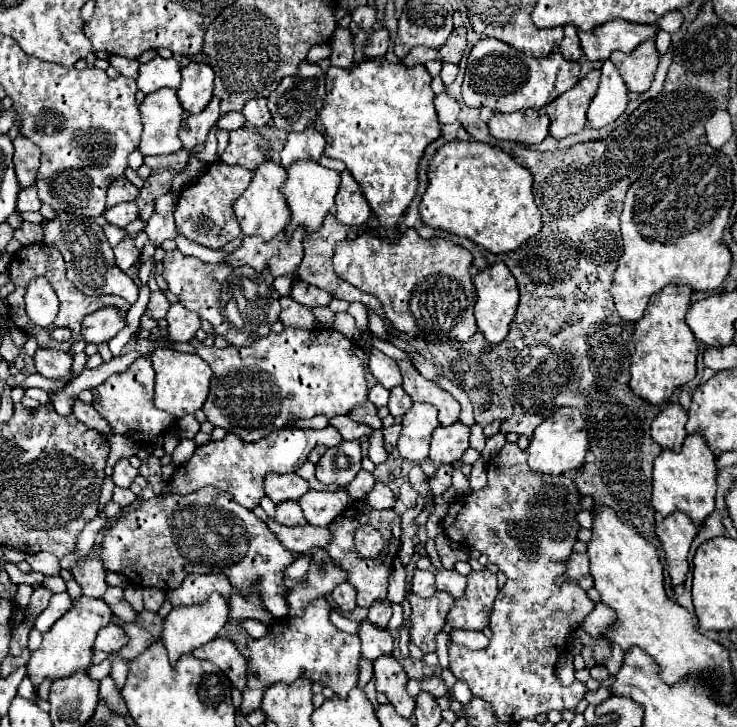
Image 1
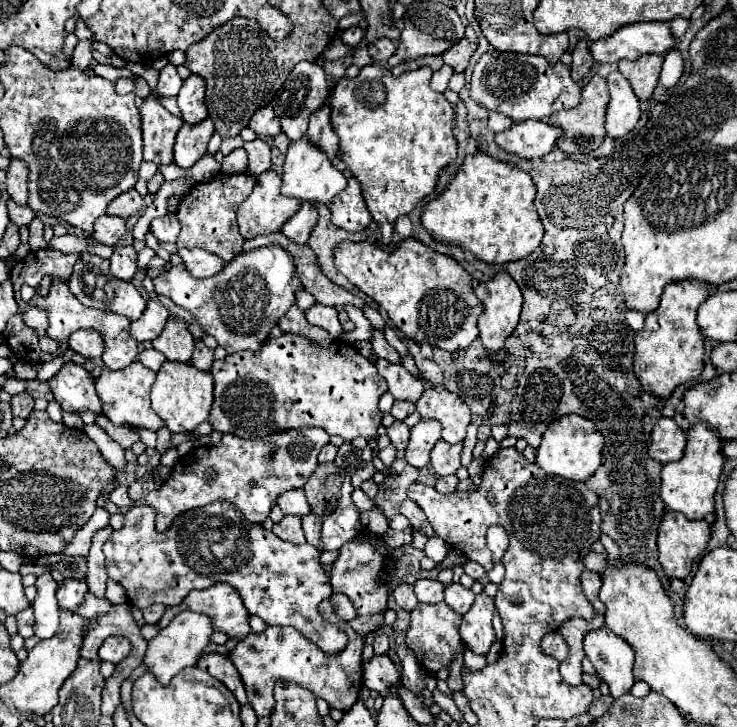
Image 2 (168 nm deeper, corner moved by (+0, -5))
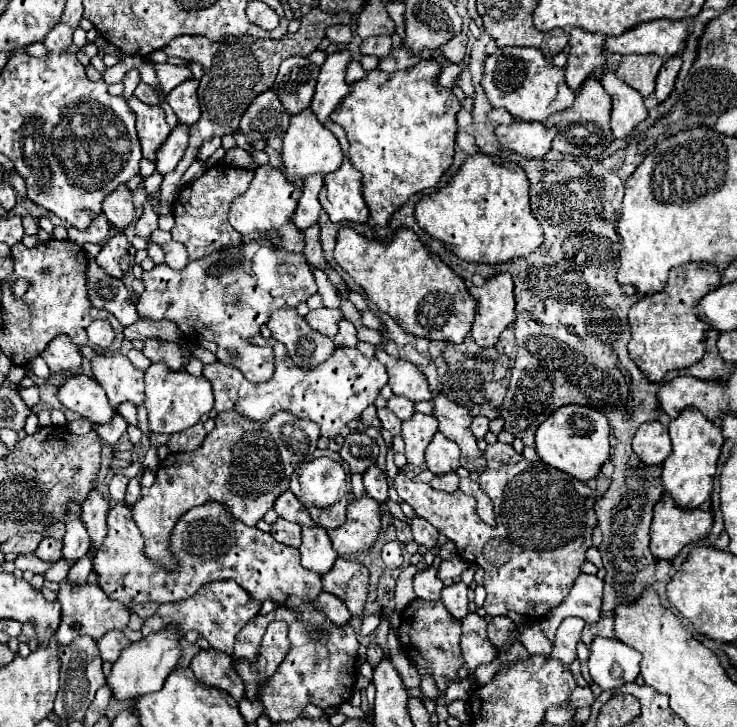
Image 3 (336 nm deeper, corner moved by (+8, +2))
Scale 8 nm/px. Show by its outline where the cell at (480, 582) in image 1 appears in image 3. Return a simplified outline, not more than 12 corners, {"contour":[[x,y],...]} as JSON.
{"contour":[[476,612],[462,618],[460,646],[468,668],[490,662],[496,648],[486,620]]}

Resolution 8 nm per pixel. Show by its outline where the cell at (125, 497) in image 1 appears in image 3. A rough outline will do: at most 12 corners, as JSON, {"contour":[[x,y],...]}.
{"contour":[[116,474],[110,480],[110,496],[116,502],[124,500],[128,478]]}

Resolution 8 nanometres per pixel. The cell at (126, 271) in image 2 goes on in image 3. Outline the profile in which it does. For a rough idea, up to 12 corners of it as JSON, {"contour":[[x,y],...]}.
{"contour":[[122,232],[106,240],[96,262],[108,276],[122,276],[130,244]]}

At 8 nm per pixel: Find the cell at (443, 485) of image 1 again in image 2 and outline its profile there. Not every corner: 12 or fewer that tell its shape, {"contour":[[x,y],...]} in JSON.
{"contour":[[456,475],[438,477],[434,489],[438,493],[454,493]]}

